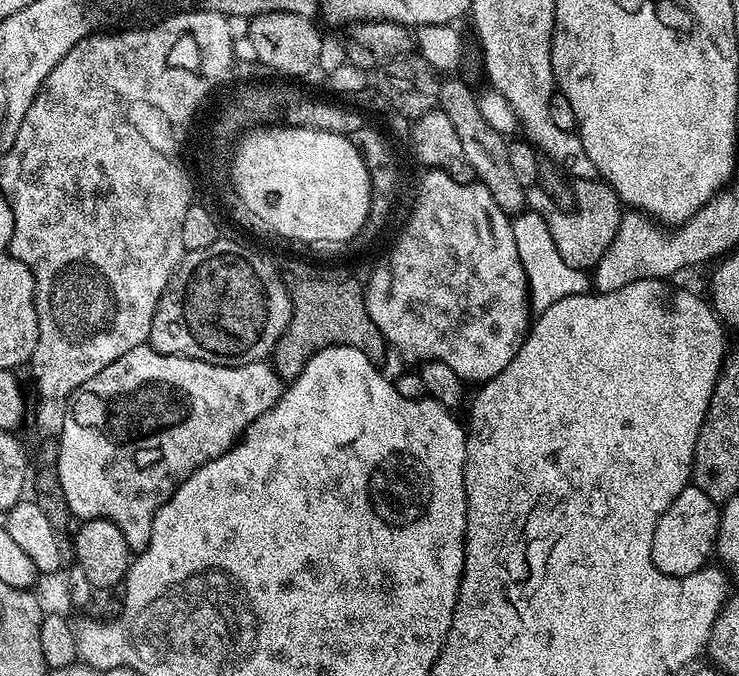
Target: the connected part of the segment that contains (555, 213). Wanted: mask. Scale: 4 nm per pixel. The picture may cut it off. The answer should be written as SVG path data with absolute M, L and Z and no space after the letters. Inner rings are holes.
M576 180L574 186L576 186L576 192L581 197L578 200L578 208L564 210L557 206L557 204L553 201L553 195L548 192L548 190L542 186L537 187L535 189L534 195L531 197L530 204L531 207L535 207L535 212L543 218L546 225L544 225L544 230L548 234L549 241L555 246L556 252L562 254L562 256L568 255L568 259L565 260L567 265L572 265L575 268L579 268L581 270L587 269L588 267L595 261L595 254L593 255L590 252L584 252L586 248L586 244L588 242L588 238L598 244L601 244L601 249L608 249L611 247L613 239L616 237L617 228L620 225L621 218L624 213L624 206L615 191L608 184L601 180Z

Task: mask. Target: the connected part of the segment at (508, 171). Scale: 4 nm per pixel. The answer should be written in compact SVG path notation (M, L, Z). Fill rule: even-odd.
M448 78L440 85L440 103L439 111L454 122L454 130L458 130L458 139L462 142L462 151L466 153L466 162L469 169L476 172L475 179L490 190L490 198L498 202L498 210L502 210L509 218L516 218L516 215L523 210L524 204L529 203L529 193L526 191L526 185L518 182L514 175L514 170L510 167L510 154L508 153L508 140L498 130L490 130L490 125L486 123L486 118L482 118L482 110L478 110L476 101L477 93L471 92L460 80Z

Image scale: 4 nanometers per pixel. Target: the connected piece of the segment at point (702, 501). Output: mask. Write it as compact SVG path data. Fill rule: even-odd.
M689 486L670 502L670 506L662 514L658 526L654 530L654 566L662 570L662 574L671 576L689 576L705 567L710 558L713 559L717 547L717 536L720 530L721 509L702 490Z

